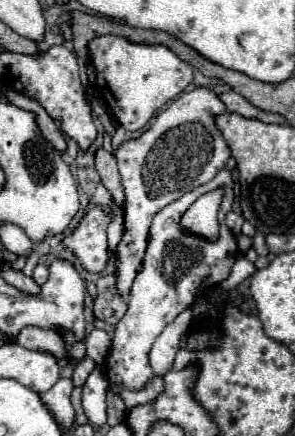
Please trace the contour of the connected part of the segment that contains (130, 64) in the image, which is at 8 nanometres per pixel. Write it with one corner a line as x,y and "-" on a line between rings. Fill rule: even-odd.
98,36
88,42
90,62
96,72
96,90
116,122
134,132
144,128
150,118
172,98
176,98
194,76
194,68
182,62
164,44
134,44
122,36

